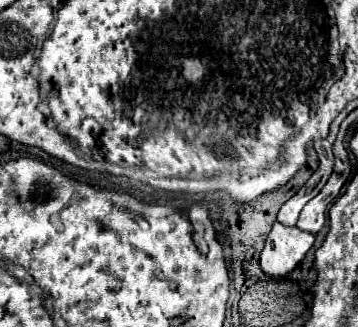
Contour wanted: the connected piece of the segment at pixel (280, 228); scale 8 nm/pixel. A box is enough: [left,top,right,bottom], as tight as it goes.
[260,221,312,277]

